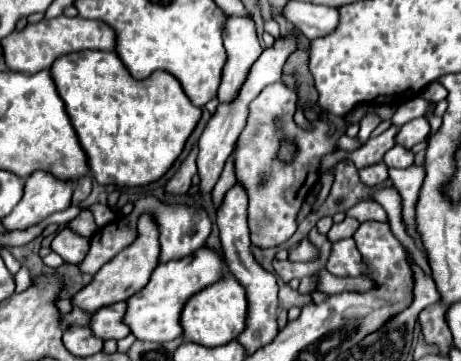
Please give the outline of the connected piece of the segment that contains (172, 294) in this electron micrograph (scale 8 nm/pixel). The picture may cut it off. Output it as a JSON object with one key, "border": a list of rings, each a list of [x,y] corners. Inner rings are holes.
{"border":[[[202,248],[202,250],[194,252],[192,256],[180,258],[180,260],[170,260],[170,262],[158,264],[158,268],[152,272],[150,282],[140,292],[136,292],[134,296],[130,296],[126,300],[126,316],[122,320],[126,320],[126,324],[130,326],[130,332],[138,340],[146,340],[146,342],[174,340],[174,338],[182,336],[180,312],[182,312],[182,306],[186,304],[186,300],[194,292],[214,284],[222,276],[224,276],[224,262],[210,248]]]}

